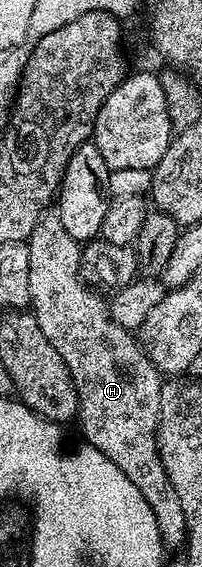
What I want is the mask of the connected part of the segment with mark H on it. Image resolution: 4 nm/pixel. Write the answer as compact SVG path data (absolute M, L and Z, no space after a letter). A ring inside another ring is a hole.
M47 210L43 212L42 217L38 219L38 224L32 230L29 238L28 262L30 269L28 270L28 290L30 291L29 307L32 309L36 322L40 326L40 331L44 334L44 338L48 338L48 342L52 342L52 346L56 346L56 354L60 354L60 358L64 358L64 366L68 366L72 382L76 386L76 394L78 395L78 415L77 423L82 423L81 435L87 444L91 444L96 450L100 450L100 454L104 454L104 458L108 458L115 466L124 474L124 478L128 478L128 482L132 482L132 486L136 486L136 490L140 490L140 494L144 494L144 498L148 502L148 506L152 506L152 514L156 514L156 526L160 526L160 538L163 545L167 549L181 549L186 543L186 515L184 514L184 506L180 506L180 494L176 494L176 490L172 486L172 482L168 478L168 474L164 470L164 462L158 453L158 419L160 418L160 398L162 397L162 385L164 383L163 373L150 361L148 354L142 349L141 343L131 329L120 326L110 313L110 305L105 299L101 300L97 296L95 289L87 284L82 278L82 249L83 245L72 238L72 234L68 234L68 230L64 230L64 222L60 222L57 211Z

